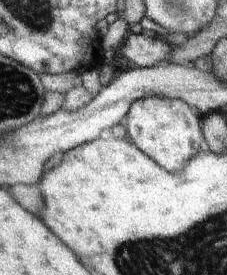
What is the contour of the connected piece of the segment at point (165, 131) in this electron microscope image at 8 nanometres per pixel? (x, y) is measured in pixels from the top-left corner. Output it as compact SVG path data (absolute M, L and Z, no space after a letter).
M151 96L137 100L127 114L126 131L130 140L161 164L167 173L181 172L183 166L204 148L203 136L199 132L200 114L181 99Z

